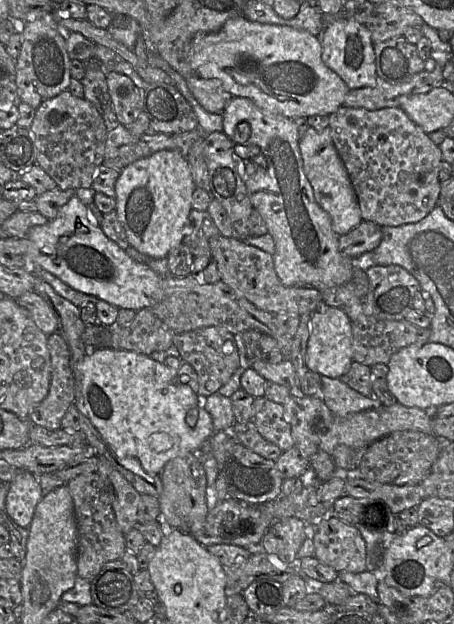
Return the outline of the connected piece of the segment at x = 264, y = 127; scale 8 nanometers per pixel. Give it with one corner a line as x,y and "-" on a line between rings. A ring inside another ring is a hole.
232,96
228,101
228,103
226,104
222,116
223,116
223,133
231,141
233,141
237,145
257,146
260,149
259,154
252,159
254,164
257,165
257,168
256,171
247,180
246,187
254,209
256,209
264,219
268,233
271,234
271,236
274,239
275,242
275,251
273,254
274,269
282,284
287,287
308,286
308,287
314,287
318,290
323,290
326,288
343,285
349,282
353,277
354,269
360,268
358,267
358,259
346,257
339,251
338,247
339,235
337,235
332,229
332,221
329,214
316,201
314,197
313,188
304,173
303,160
299,149
300,138
298,137
297,127
293,119
282,116
277,113
267,111
256,105
252,100
248,98
241,98
234,96

